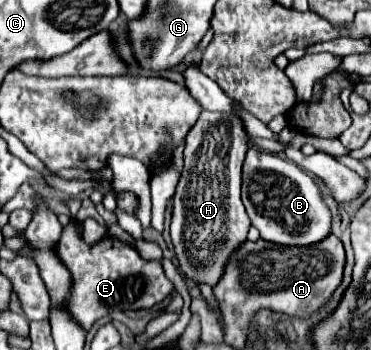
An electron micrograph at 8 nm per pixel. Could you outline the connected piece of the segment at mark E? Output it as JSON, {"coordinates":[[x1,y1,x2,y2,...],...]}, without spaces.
{"coordinates":[[68,224,64,230,62,230,62,238,60,238,60,244,58,244,58,256,62,258,64,266,72,272,72,278,74,278,74,286,72,286,72,296,68,300,68,310,72,312,72,316,76,318,76,322,90,330,90,326,102,318,102,316,108,316,110,312,116,312,116,310,150,310,158,304,162,304,172,292,174,292,174,284,170,288,170,280,166,278,164,270,162,270,162,264,160,260,144,260,134,246,114,238,114,236,108,236,108,238,102,238,100,242,88,246,82,238,78,238,76,230,72,224]]}

